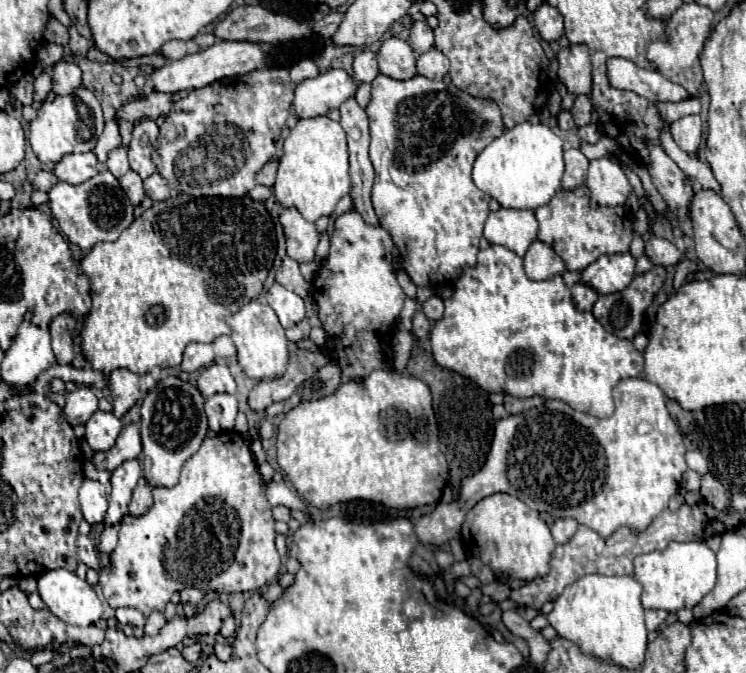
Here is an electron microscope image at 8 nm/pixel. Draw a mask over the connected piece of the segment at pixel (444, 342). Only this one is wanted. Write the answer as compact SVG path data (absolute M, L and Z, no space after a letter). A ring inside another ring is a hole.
M490 246L486 250L478 252L478 262L476 266L466 266L460 274L460 278L454 282L454 292L448 300L444 300L444 316L434 324L430 340L432 340L432 354L434 360L448 370L454 370L458 374L462 374L464 378L474 380L482 390L486 392L502 392L502 394L512 394L518 398L528 398L528 396L542 396L542 398L558 398L564 400L566 404L570 404L574 410L592 414L596 418L608 418L614 414L614 398L612 398L612 390L614 386L622 380L622 374L626 376L640 376L644 370L644 356L634 348L634 344L630 340L622 340L616 338L614 334L608 334L600 322L596 322L596 318L590 312L580 312L576 310L572 296L570 296L570 288L564 284L562 276L552 276L548 280L542 282L534 282L524 274L524 266L522 266L522 258L516 256L512 250L504 248L504 246Z

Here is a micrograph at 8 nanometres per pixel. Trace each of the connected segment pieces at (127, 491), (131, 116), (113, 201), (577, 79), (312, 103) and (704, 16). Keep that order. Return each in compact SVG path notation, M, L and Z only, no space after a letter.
M136 458L120 464L112 472L112 478L110 478L112 494L110 494L110 508L108 508L108 514L106 514L106 520L104 520L106 524L120 522L122 516L128 512L132 490L136 488L140 478L142 478L142 466Z
M152 92L150 96L136 98L134 102L128 102L126 106L120 108L118 120L120 120L120 134L124 144L130 142L130 132L132 124L140 118L150 118L156 120L158 116L168 116L172 104L178 100L180 94L162 94L162 92Z
M100 170L94 178L78 186L58 182L48 192L48 206L60 234L66 236L68 242L80 246L82 252L88 252L96 242L116 240L134 220L134 208L110 170Z
M574 44L558 52L558 78L574 94L592 92L592 62L590 50L584 44Z
M328 70L312 80L304 80L294 92L294 112L302 118L318 118L338 108L346 98L356 94L350 74L344 70Z
M690 2L690 4L684 4L680 6L680 10L672 12L672 16L666 20L666 34L664 38L658 38L658 40L652 40L650 46L648 46L648 62L650 66L660 72L664 78L668 78L670 82L676 82L680 86L684 86L688 90L690 96L696 96L704 84L702 80L702 68L698 64L698 56L702 52L702 46L706 42L706 38L710 36L710 30L712 30L712 18L714 18L714 12L710 8L704 8L696 2Z

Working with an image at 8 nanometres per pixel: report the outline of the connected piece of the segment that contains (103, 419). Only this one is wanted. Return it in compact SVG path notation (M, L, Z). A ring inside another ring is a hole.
M94 412L86 422L86 442L94 452L110 450L122 430L122 422L112 412Z

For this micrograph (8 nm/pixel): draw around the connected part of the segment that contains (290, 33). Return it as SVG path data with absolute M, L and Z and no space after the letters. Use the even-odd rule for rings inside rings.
M238 6L234 8L224 20L216 22L212 28L212 34L216 40L232 40L232 42L256 42L256 44L276 44L276 42L286 42L310 34L320 34L324 38L332 38L336 34L340 22L344 20L344 12L332 10L328 16L324 16L320 22L296 22L290 16L284 14L272 14L264 10L262 6Z

